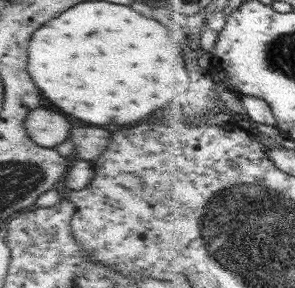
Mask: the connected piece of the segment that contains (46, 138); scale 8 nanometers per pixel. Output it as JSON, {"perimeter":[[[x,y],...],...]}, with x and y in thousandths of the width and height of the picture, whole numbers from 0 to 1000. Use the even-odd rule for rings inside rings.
{"perimeter":[[[115,378],[88,403],[88,448],[102,483],[142,510],[186,514],[237,469],[244,427],[183,385]]]}

